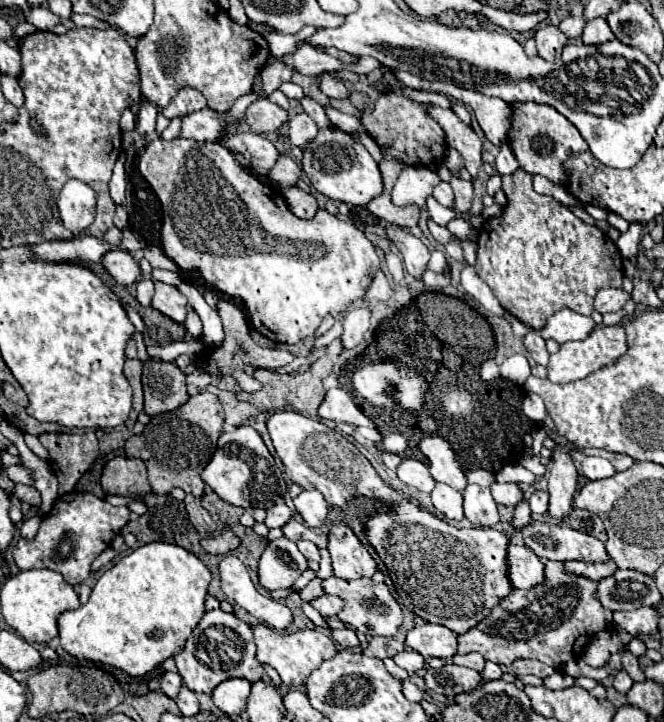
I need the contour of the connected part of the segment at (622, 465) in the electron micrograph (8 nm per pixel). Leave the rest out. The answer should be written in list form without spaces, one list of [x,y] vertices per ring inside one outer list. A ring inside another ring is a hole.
[[[586,448],[584,454],[586,454],[586,456],[602,456],[602,458],[610,460],[610,464],[612,464],[618,472],[628,470],[628,468],[634,464],[634,460],[632,460],[630,456],[626,456],[626,454],[612,454],[612,452],[606,452],[606,450],[596,450],[596,448]]]

